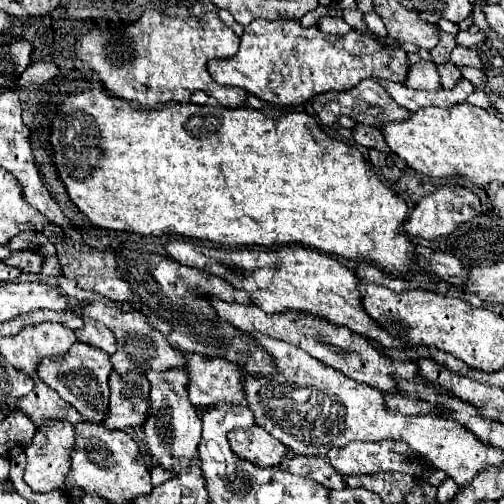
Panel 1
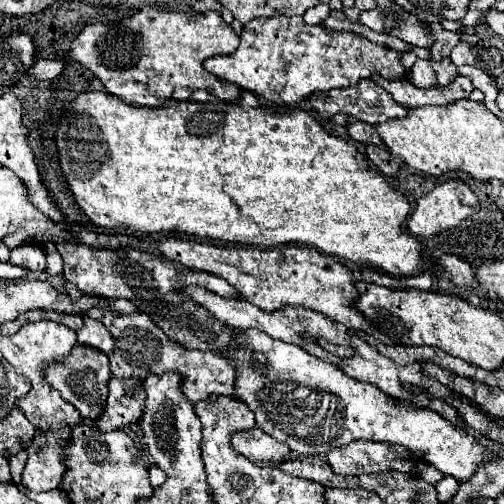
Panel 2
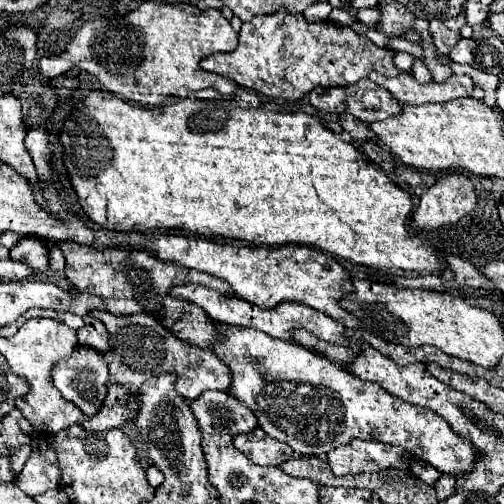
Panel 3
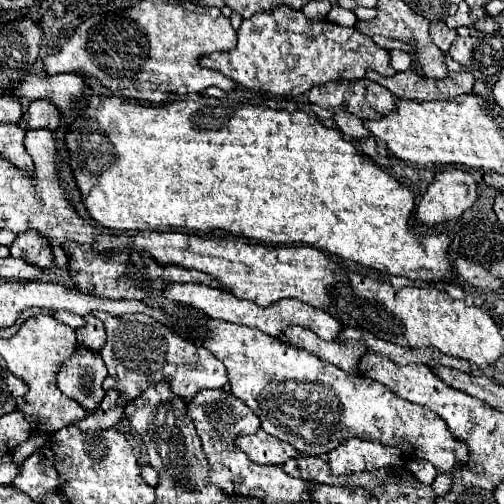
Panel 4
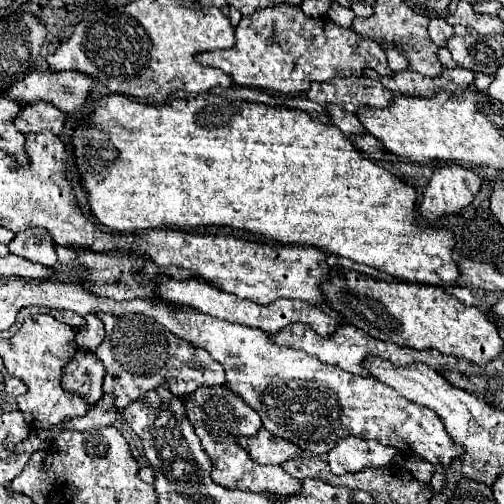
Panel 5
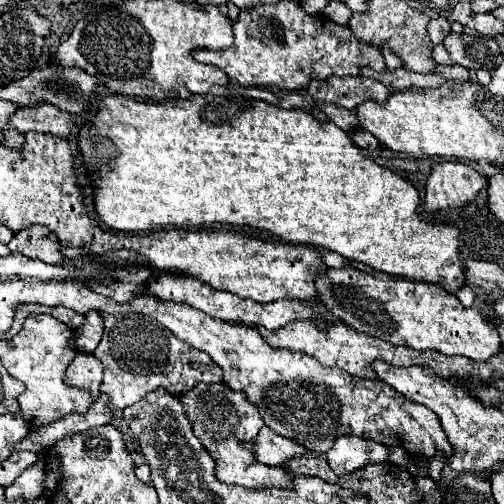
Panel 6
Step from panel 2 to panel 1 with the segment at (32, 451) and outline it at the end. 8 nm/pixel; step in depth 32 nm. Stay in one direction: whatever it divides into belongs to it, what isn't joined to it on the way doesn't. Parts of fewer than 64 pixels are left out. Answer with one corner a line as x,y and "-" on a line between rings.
50,418
50,420
46,420
44,426
38,428
38,432
34,434
32,442
26,448
28,466
26,466
26,474
24,474
24,482
34,492
52,492
52,490
66,488
66,476
70,472
70,452
76,446
74,440
76,440
76,432
68,420

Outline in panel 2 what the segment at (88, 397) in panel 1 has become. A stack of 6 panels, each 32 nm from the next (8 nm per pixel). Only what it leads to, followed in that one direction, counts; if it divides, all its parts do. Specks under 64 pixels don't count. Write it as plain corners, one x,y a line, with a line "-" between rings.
76,344
68,356
48,362
44,366
44,380
52,388
56,388
62,398
70,404
76,406
76,410
86,418
86,420
98,420
106,408
106,398
108,398
108,378
110,378
110,364
108,356
92,346

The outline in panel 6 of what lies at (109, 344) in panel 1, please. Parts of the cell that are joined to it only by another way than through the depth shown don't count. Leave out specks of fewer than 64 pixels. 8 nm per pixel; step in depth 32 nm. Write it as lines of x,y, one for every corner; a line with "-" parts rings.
88,312
84,326
76,330
76,346
78,346
78,350
93,353
101,341
103,332
104,322
102,322
100,312

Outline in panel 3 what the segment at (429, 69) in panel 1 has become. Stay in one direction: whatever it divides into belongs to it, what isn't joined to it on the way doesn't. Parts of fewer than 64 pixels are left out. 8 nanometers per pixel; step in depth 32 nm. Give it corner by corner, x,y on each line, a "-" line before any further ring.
416,60
416,62
414,62
411,73
414,78
416,78
418,84
428,84
428,82
432,82
432,74
430,74
430,70
426,68
426,64
424,64
422,60

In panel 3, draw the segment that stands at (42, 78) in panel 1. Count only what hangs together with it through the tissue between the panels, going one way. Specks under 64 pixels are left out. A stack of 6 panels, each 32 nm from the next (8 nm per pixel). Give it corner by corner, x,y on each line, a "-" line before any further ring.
144,2
134,10
132,14
124,18
96,18
92,22
86,22
80,32
72,38
66,52
60,56
40,58
38,62
38,74
46,80
52,80
64,72
68,72
72,66
78,66
90,74
94,74
108,92
120,96
128,102
148,104
148,106
160,106
160,102
166,96
178,96
188,98
196,90
202,88
214,88
222,92
224,96
232,96
236,92
236,86
232,80
224,80
224,76
216,76
212,72
206,72
200,68
200,60
204,60
210,54
216,52
232,52
238,46
238,34
232,30
230,22
220,14
220,10
207,9
199,14
188,14
180,10
178,6
168,6
160,2

